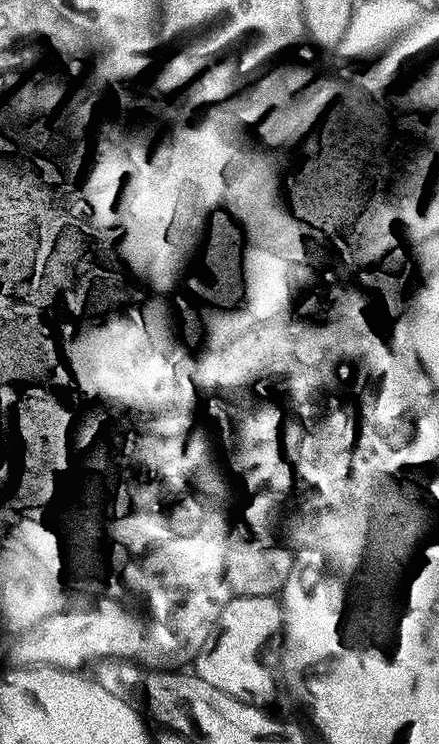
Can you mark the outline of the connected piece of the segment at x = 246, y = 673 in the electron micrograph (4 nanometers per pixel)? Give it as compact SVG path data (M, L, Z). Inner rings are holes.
M237 595L228 603L220 629L220 641L216 643L214 661L220 671L218 683L234 698L247 700L265 710L271 704L284 700L284 688L276 677L276 672L264 661L264 651L272 644L272 639L286 628L286 611L276 596Z

